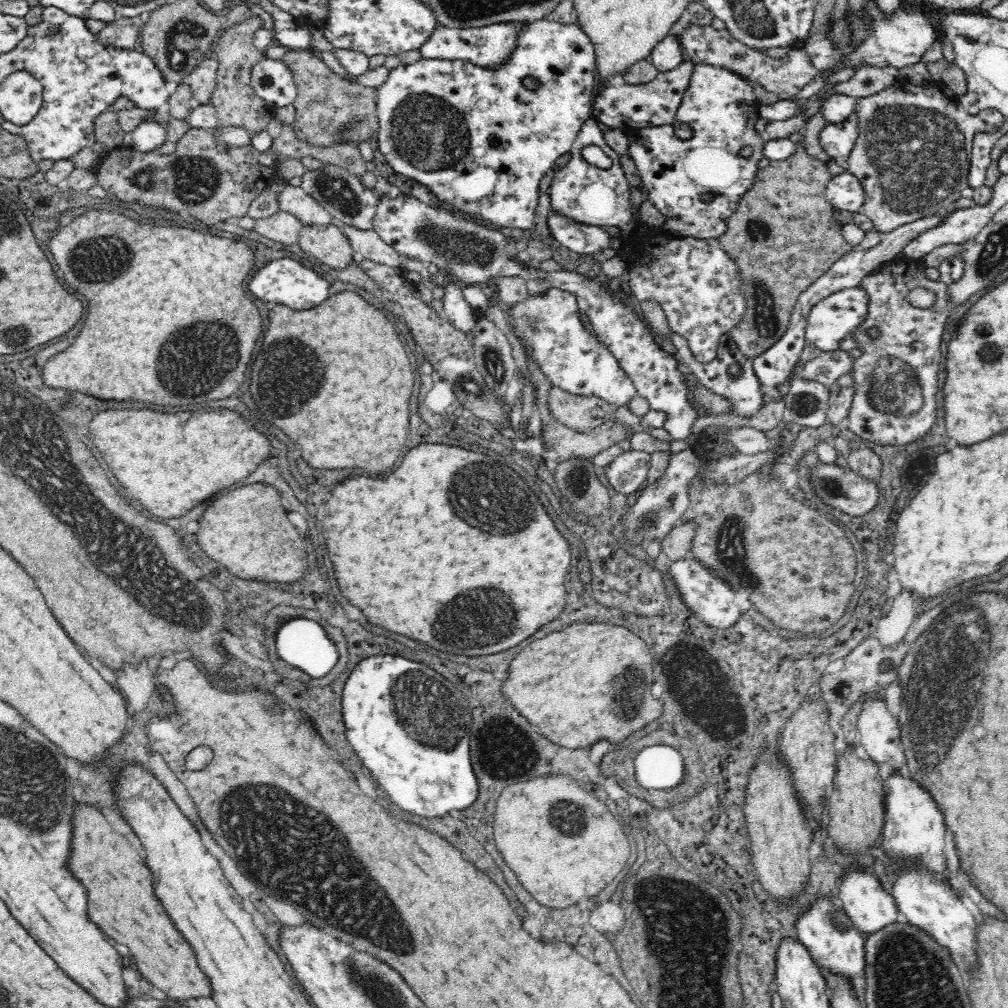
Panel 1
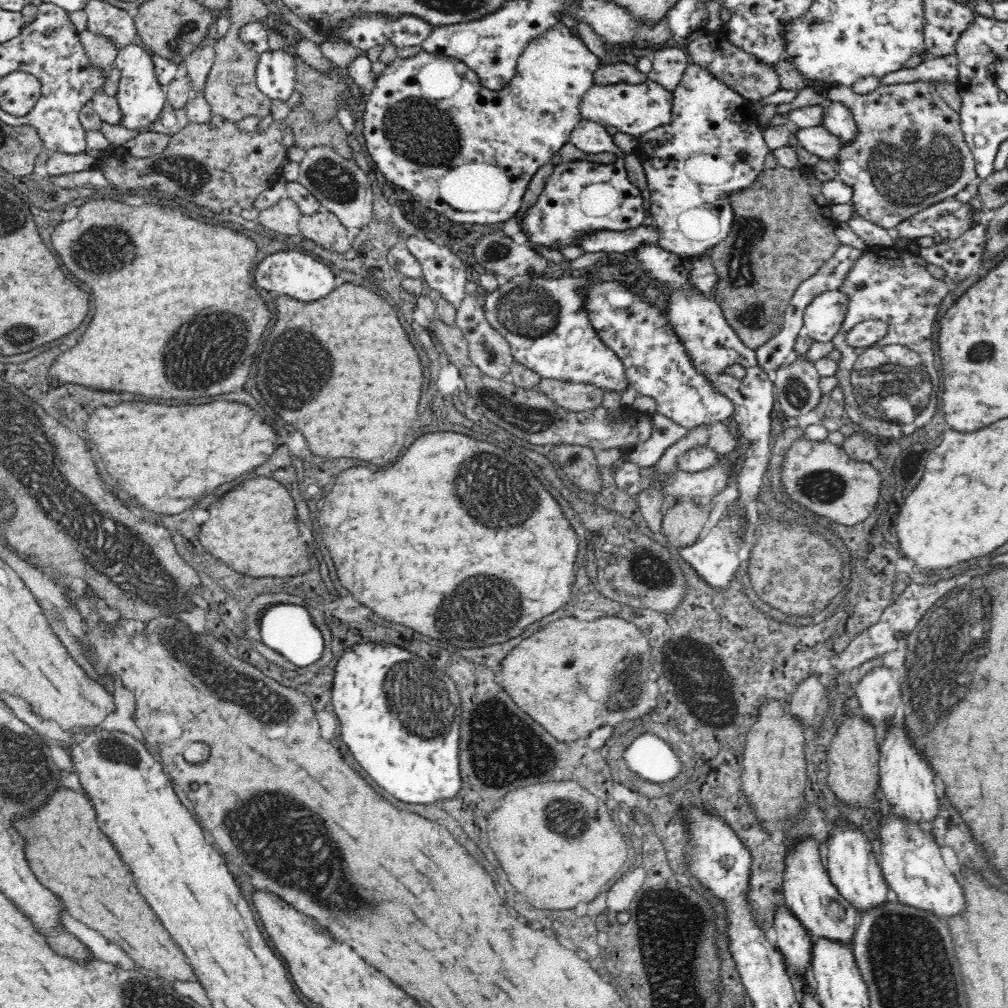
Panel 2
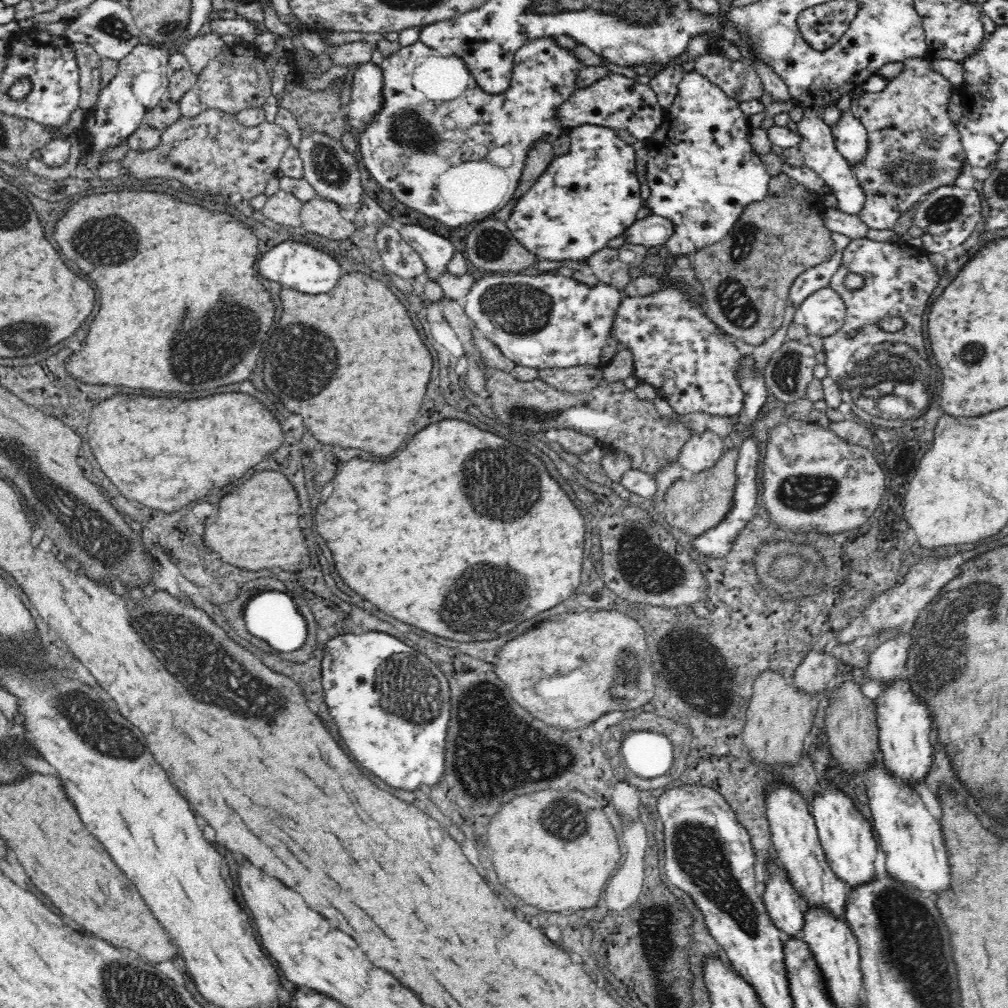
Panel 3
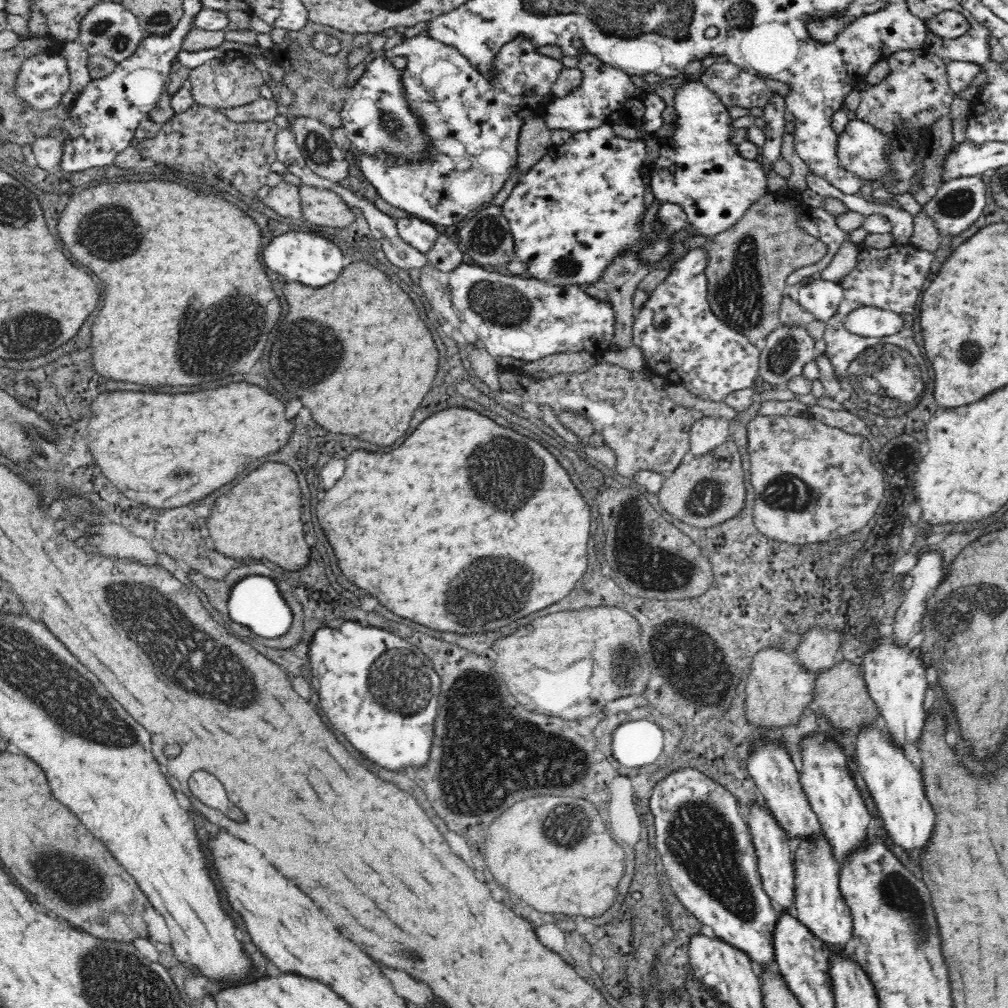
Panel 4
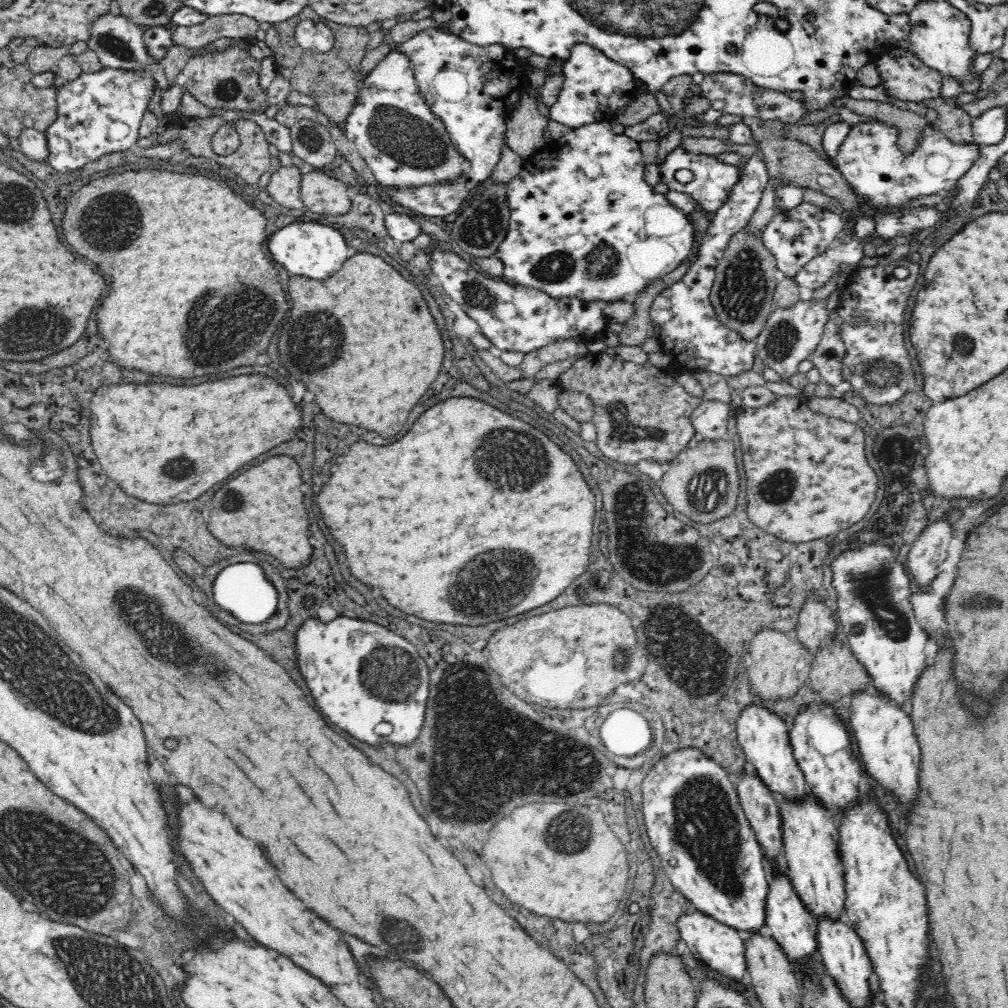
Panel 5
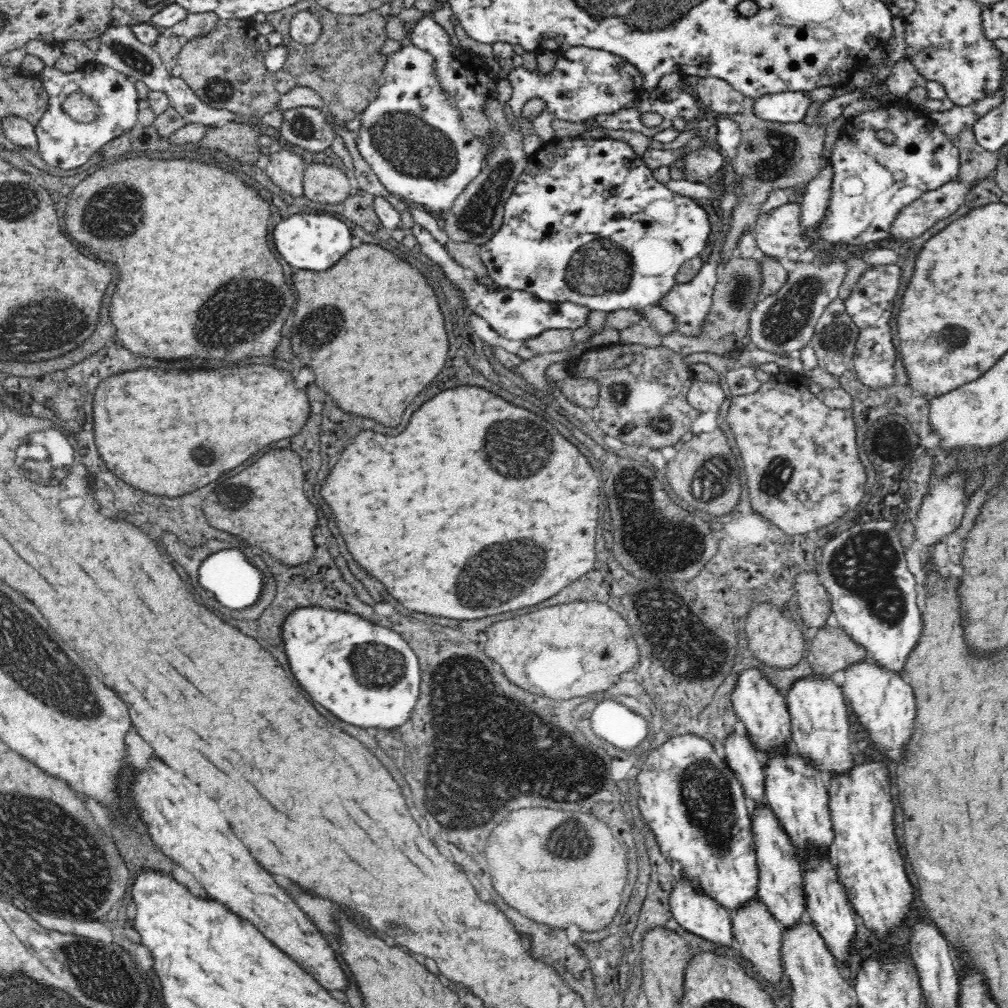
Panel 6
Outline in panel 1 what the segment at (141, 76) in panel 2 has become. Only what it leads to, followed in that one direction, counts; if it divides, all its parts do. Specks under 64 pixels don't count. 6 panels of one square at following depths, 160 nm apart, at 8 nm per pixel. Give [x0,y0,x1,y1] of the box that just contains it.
[123,121,166,153]

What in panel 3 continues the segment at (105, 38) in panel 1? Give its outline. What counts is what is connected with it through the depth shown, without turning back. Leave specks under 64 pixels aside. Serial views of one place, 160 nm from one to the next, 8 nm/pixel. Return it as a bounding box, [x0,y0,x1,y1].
[71,41,106,113]

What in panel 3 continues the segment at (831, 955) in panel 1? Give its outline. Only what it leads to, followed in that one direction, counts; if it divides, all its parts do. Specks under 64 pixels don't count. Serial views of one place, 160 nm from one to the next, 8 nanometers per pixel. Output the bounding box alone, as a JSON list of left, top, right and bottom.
[766,782,852,919]

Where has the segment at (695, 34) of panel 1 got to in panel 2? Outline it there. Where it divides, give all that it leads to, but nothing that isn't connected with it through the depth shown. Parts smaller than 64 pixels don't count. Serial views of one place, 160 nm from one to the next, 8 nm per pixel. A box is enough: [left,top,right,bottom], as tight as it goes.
[687,30,782,103]

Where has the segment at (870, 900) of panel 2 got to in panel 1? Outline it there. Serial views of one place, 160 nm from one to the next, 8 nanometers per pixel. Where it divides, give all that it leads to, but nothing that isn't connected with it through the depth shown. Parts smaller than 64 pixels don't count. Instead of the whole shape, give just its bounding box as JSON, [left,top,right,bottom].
[837,863,898,936]

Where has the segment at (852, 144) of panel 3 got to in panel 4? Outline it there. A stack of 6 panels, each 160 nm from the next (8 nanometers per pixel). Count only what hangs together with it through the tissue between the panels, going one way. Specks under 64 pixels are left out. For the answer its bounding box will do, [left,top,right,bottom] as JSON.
[837,119,888,183]

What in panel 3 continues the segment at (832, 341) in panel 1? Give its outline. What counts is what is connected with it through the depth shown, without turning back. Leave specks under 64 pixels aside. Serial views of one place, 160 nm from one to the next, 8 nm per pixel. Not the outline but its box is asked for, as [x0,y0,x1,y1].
[799,286,845,337]

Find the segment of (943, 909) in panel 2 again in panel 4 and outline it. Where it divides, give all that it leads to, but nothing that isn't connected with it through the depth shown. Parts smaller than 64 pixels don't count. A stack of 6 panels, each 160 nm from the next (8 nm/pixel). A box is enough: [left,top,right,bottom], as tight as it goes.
[856,725,936,855]

